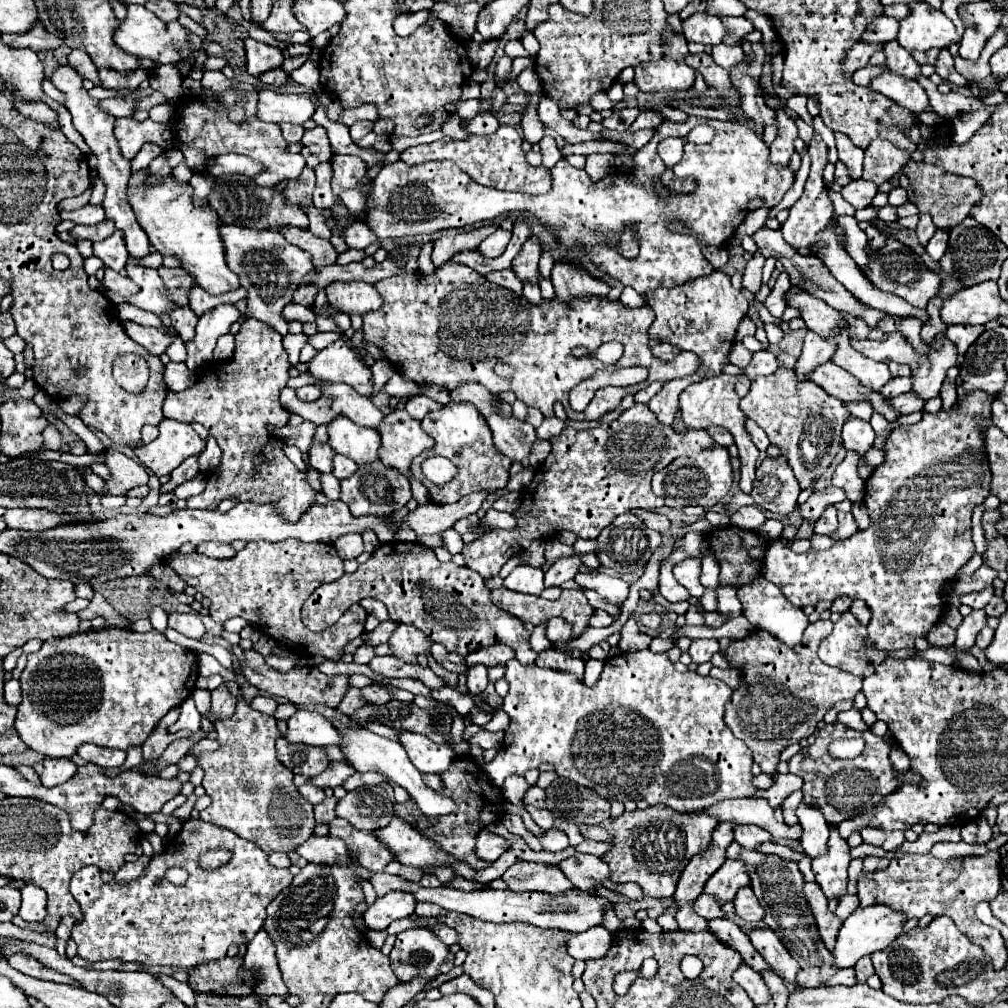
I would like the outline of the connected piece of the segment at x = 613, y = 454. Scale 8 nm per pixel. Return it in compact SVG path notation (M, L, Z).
M635 403L613 423L595 429L577 431L565 427L559 437L551 439L553 449L549 457L537 467L525 493L521 491L521 505L513 513L517 529L493 529L465 545L465 565L485 579L495 577L509 557L529 549L533 537L547 537L547 531L541 529L569 529L581 539L595 539L601 529L609 527L617 515L629 509L657 511L663 507L663 499L651 491L653 473L681 455L695 455L711 443L715 441L703 429L677 431L671 425L659 423L655 413L641 403Z

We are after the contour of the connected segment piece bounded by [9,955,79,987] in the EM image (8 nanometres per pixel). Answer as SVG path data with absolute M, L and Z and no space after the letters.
M11 955L9 957L9 965L29 977L35 977L35 979L43 979L43 981L53 981L53 983L65 983L65 985L75 985L79 987L79 983L75 979L69 979L67 975L63 973L57 973L53 969L47 969L45 965L37 963L37 959L29 957L29 955Z

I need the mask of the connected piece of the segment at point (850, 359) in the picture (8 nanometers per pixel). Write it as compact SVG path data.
M841 331L835 337L827 337L827 341L829 343L837 341L837 351L831 357L831 361L835 365L843 367L845 371L849 371L851 375L855 375L865 387L869 387L873 391L879 391L891 379L891 371L889 371L889 367L885 363L873 361L873 359L861 355L859 351L855 351L849 345L847 331Z

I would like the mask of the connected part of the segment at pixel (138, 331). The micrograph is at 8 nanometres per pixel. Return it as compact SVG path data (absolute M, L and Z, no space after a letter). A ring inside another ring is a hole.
M131 321L123 323L125 333L137 341L139 345L143 345L147 351L153 351L153 355L163 355L167 351L167 347L173 343L173 339L177 337L177 331L173 327L143 327Z

